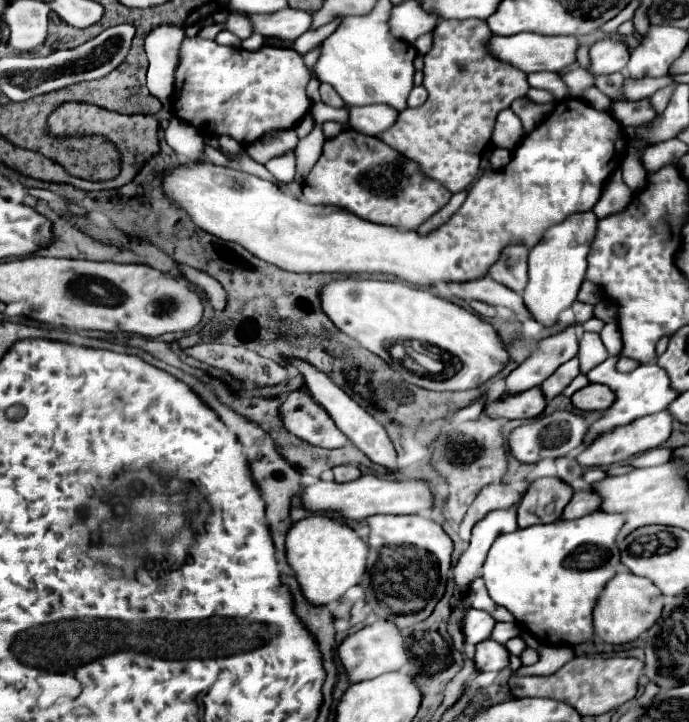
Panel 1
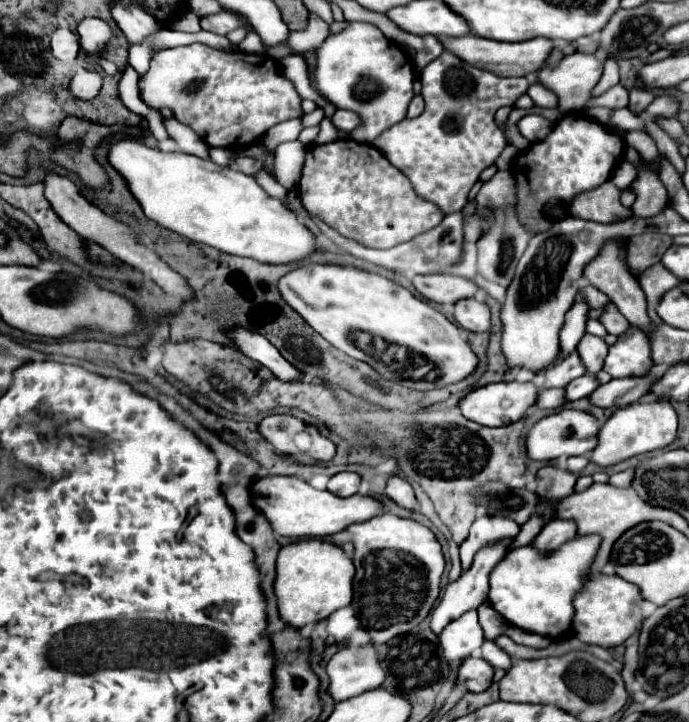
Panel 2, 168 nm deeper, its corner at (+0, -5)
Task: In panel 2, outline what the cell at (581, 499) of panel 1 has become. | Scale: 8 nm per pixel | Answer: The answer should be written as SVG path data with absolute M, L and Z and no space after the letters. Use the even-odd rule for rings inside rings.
M552 519L538 533L538 537L534 539L534 545L540 551L552 551L552 549L560 547L562 543L566 543L568 539L572 539L574 535L576 535L576 523L572 519L568 519L568 521L564 521L564 519L562 521L560 519Z

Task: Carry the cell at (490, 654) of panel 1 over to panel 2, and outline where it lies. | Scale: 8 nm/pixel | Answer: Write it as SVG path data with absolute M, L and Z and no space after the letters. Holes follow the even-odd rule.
M482 657L464 659L458 671L458 683L466 685L474 693L486 691L492 685L492 677L494 677L494 667Z

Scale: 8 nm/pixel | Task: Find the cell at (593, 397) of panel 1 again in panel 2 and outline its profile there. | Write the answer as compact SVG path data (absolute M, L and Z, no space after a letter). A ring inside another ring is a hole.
M646 375L646 377L628 377L628 379L612 379L606 385L600 385L588 399L592 405L602 407L602 409L610 409L610 407L626 407L632 405L636 401L640 401L642 397L646 397L646 393L650 391L652 383L656 381L654 375Z

